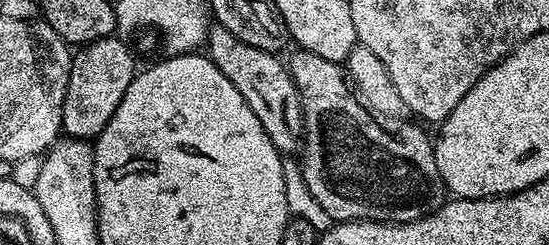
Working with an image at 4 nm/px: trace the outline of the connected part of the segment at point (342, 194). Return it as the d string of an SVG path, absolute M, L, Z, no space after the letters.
M305 51L295 54L294 58L289 58L288 68L302 100L304 136L300 146L300 164L304 182L324 211L335 222L419 221L421 217L435 213L447 200L448 190L436 167L431 134L426 134L421 129L423 126L418 124L410 129L410 141L406 137L390 137L389 131L382 129L383 122L362 106L354 84L339 62L320 59L320 55Z

